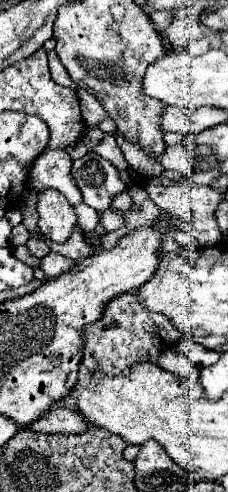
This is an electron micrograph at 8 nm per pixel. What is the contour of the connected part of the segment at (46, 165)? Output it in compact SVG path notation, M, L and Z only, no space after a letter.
M45 150L37 156L31 170L33 188L57 188L71 206L79 206L83 202L83 196L71 176L71 166L73 160L65 150Z

